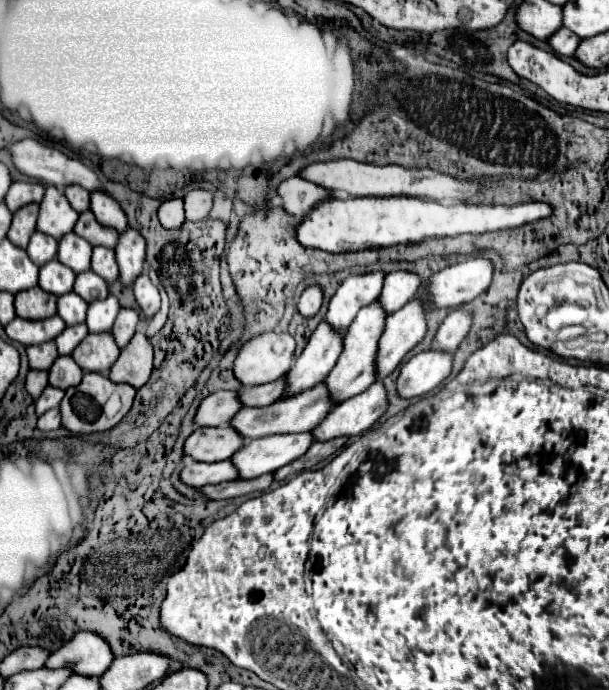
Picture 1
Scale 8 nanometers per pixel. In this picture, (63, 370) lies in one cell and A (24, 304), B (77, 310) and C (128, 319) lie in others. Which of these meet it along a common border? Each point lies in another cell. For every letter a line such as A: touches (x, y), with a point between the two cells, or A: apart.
A: apart
B: apart
C: apart

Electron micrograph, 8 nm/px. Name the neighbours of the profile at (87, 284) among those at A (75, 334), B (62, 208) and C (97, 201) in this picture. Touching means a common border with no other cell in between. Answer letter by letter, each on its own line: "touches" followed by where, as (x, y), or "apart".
A: apart
B: apart
C: apart

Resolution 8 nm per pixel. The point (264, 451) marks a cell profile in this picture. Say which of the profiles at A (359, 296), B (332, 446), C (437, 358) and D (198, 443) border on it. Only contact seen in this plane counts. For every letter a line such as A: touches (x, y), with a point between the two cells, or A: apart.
A: apart
B: touches (295, 459)
C: apart
D: touches (238, 449)

